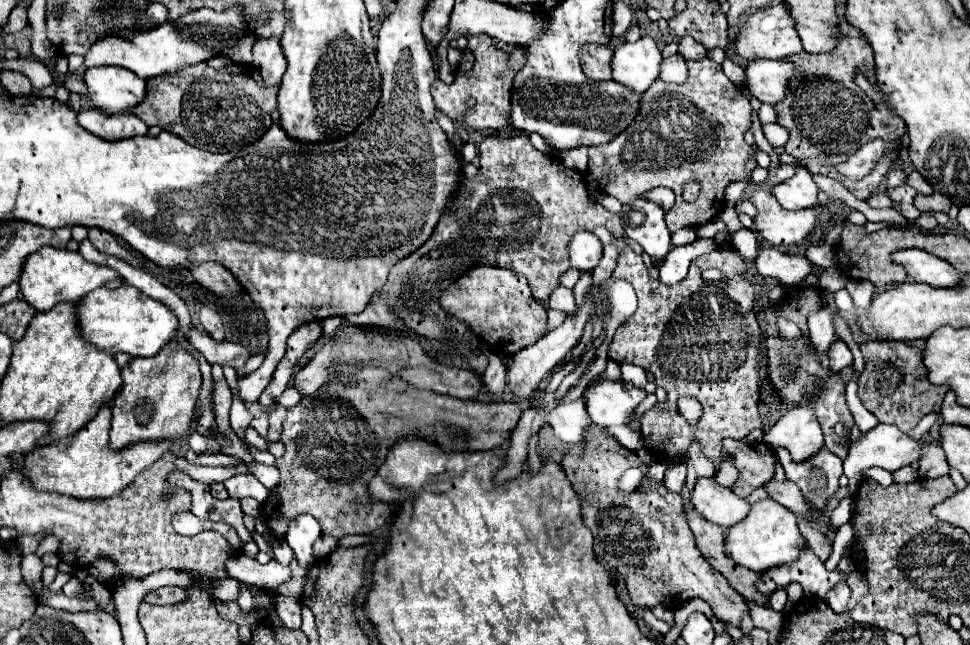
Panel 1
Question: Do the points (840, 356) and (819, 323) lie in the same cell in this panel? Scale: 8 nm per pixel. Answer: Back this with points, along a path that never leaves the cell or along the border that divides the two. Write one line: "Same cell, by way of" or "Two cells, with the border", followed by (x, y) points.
Two cells, with the border (829, 368), (830, 358), (828, 358), (827, 355), (828, 348), (830, 348), (830, 344), (832, 344), (834, 340), (839, 339)

